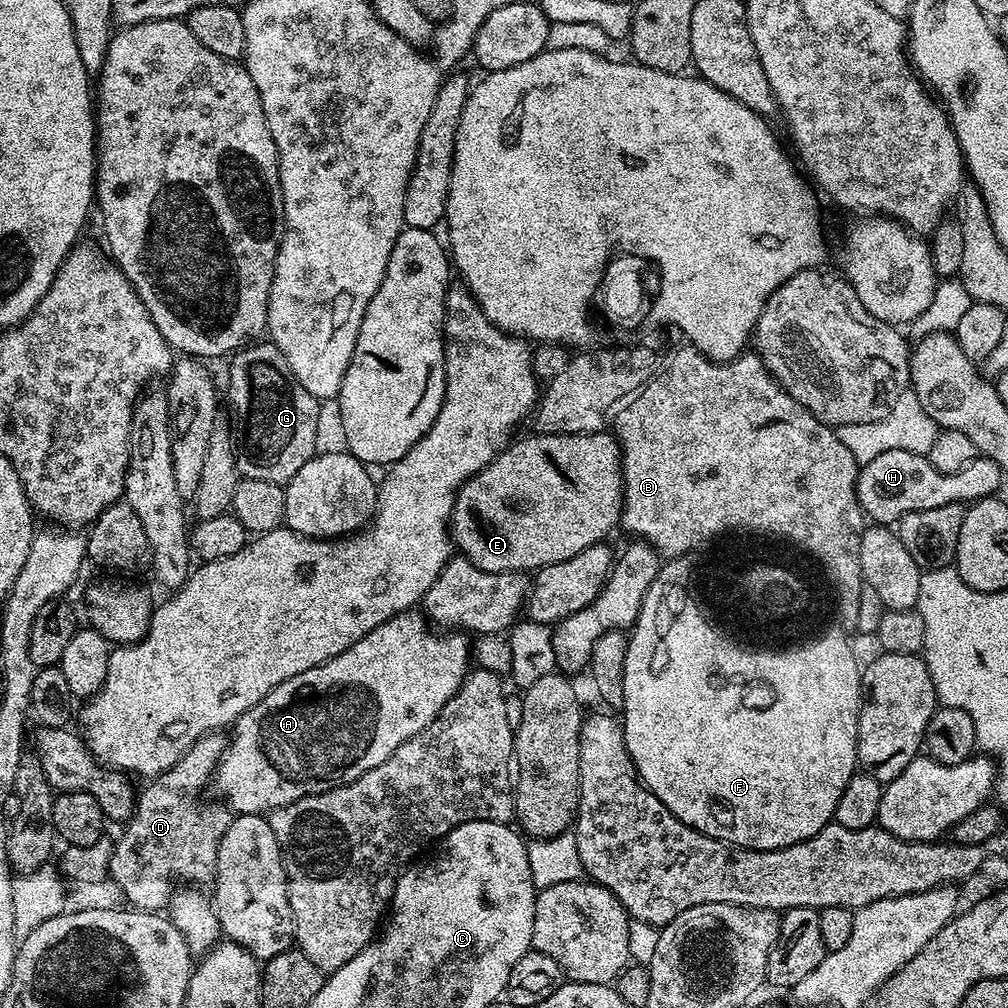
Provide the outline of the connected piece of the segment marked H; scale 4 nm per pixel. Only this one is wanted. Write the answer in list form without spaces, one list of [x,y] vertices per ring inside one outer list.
[[[888,450],[866,461],[856,473],[856,497],[869,521],[892,526],[906,514],[918,510],[934,510],[934,506],[963,504],[986,500],[997,495],[1002,473],[992,460],[977,458],[954,474],[946,474],[928,461],[927,455],[910,450]]]

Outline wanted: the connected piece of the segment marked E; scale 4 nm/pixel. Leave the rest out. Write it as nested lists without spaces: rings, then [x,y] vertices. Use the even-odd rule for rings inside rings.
[[[611,431],[579,432],[578,434],[542,432],[531,435],[525,440],[517,439],[503,452],[499,452],[478,474],[471,476],[456,494],[450,521],[450,531],[454,537],[455,547],[467,560],[474,562],[474,566],[487,572],[522,572],[528,574],[533,570],[554,566],[554,562],[566,562],[566,558],[574,558],[574,554],[582,554],[582,550],[608,538],[604,536],[610,535],[612,527],[615,529],[620,522],[620,511],[624,508],[624,475],[620,461],[620,443],[616,441],[615,435]]]

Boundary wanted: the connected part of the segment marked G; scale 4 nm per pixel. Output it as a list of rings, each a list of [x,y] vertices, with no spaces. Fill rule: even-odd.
[[[271,342],[253,343],[251,346],[245,347],[243,350],[237,351],[231,357],[232,365],[228,368],[228,404],[232,407],[232,416],[236,419],[234,423],[234,443],[236,446],[236,470],[241,477],[246,480],[261,480],[262,482],[274,482],[281,486],[287,485],[290,478],[294,478],[294,474],[298,474],[298,470],[302,470],[302,466],[306,466],[306,462],[311,456],[317,455],[316,435],[320,432],[320,408],[321,405],[310,394],[310,390],[305,390],[302,382],[298,382],[298,378],[294,378],[294,374],[290,370],[290,366],[286,366],[286,358],[282,358],[282,354],[271,344]]]

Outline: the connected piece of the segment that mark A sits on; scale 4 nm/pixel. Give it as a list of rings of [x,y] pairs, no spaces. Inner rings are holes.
[[[419,611],[399,612],[394,618],[382,622],[382,626],[370,630],[370,634],[358,638],[358,642],[354,642],[354,646],[342,650],[342,654],[338,654],[334,658],[306,670],[306,674],[298,674],[294,678],[282,682],[274,690],[270,690],[270,694],[266,694],[266,698],[262,698],[262,702],[258,702],[258,706],[246,710],[246,714],[239,716],[231,729],[231,732],[233,731],[232,740],[230,736],[224,749],[224,757],[217,768],[216,783],[218,782],[218,792],[221,796],[219,799],[236,814],[267,814],[273,812],[275,808],[285,808],[303,796],[313,796],[319,792],[329,792],[332,788],[341,788],[344,784],[362,778],[362,774],[374,770],[374,766],[382,766],[382,762],[386,762],[386,758],[390,758],[390,754],[394,754],[394,750],[398,750],[398,746],[402,746],[402,742],[406,742],[410,738],[414,738],[414,734],[426,730],[426,726],[430,726],[430,722],[434,722],[434,718],[440,716],[442,706],[446,706],[446,702],[450,698],[454,698],[454,694],[462,686],[462,682],[470,671],[470,665],[468,665],[468,660],[470,664],[469,637],[460,630],[440,634],[444,636],[438,636],[431,630],[434,631],[430,627],[429,621]]]

